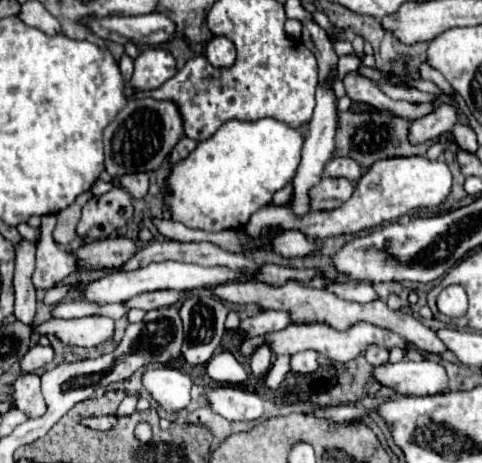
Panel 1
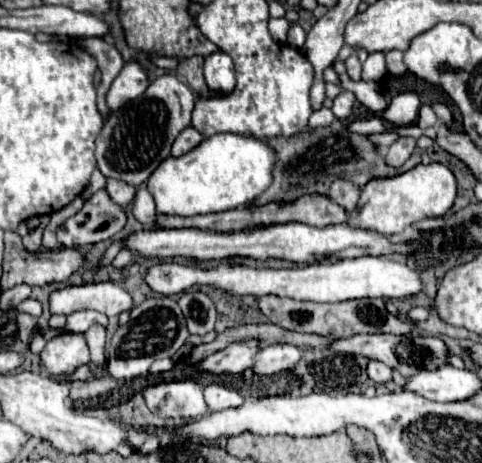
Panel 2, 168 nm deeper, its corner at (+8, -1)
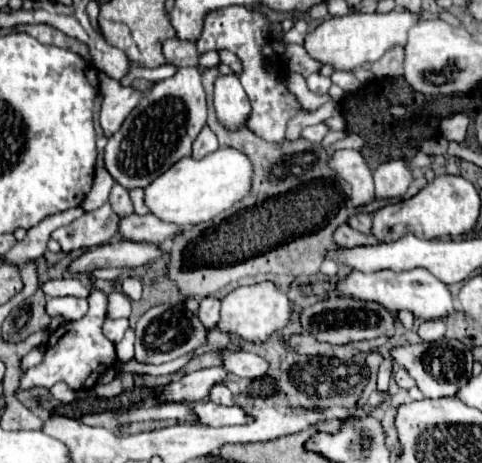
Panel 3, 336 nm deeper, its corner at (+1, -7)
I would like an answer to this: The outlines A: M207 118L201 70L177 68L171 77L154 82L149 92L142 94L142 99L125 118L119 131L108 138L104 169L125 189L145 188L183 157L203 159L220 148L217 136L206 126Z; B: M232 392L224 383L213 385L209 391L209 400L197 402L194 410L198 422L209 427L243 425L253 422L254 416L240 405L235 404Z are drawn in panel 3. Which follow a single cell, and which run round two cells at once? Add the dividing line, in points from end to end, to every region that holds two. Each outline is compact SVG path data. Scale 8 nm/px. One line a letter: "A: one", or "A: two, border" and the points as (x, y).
A: two, border (205, 126), (199, 131), (192, 142), (192, 155)
B: two, border (209, 400), (225, 405), (234, 404)

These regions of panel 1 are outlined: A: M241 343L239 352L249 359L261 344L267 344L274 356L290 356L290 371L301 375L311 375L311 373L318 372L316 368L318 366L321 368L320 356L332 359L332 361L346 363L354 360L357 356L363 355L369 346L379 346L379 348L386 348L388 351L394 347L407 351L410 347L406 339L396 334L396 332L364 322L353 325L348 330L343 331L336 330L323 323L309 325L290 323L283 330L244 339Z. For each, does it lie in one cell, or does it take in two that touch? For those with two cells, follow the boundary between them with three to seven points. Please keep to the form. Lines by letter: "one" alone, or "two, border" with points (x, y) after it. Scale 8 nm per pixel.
A: two, border (290, 356), (305, 349), (311, 349), (319, 356)

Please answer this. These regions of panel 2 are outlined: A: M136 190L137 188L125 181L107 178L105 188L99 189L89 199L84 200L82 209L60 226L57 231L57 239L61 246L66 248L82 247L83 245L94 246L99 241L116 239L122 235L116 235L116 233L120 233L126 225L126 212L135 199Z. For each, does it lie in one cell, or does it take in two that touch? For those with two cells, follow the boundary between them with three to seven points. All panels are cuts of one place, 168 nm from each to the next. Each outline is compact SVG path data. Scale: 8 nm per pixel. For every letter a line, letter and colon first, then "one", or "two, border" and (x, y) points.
A: two, border (105, 187), (107, 194), (117, 204), (122, 205), (126, 209)

